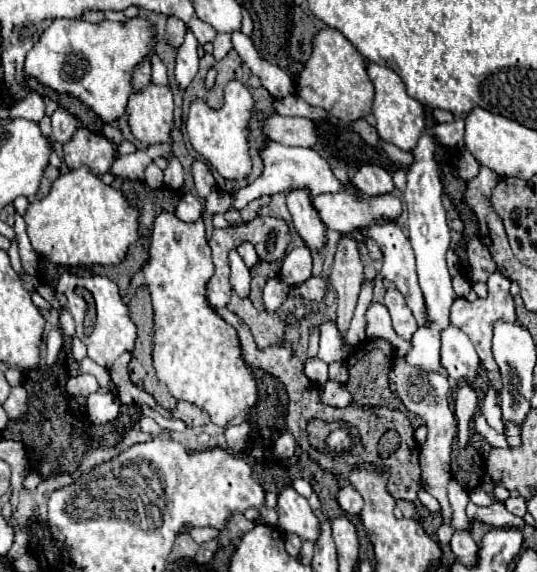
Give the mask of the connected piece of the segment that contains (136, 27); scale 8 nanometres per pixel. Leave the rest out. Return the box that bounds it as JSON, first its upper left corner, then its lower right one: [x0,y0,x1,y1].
[26,17,156,123]

